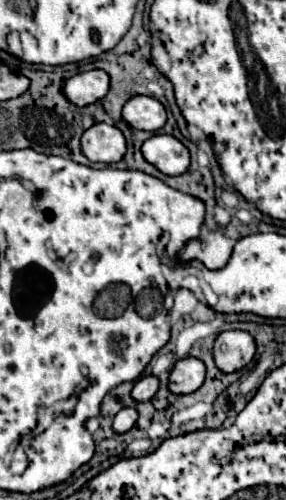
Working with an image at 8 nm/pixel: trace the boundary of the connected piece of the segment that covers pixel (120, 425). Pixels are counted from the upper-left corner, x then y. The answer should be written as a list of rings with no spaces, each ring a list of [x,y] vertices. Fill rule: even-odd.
[[[130,407],[122,409],[122,411],[114,417],[114,423],[112,423],[114,433],[118,433],[118,435],[120,435],[120,433],[130,431],[130,429],[134,427],[134,423],[136,423],[136,417],[138,417],[136,409],[130,409]]]

